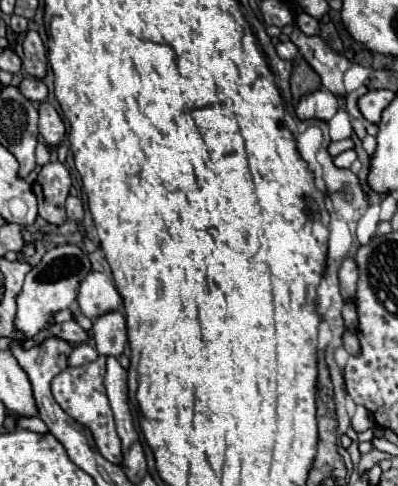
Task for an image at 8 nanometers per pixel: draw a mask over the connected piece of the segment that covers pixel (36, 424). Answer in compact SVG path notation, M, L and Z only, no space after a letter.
M38 415L18 417L18 419L16 419L16 427L20 427L20 429L30 429L30 431L36 431L36 433L48 433L48 427L44 425L44 421L42 421Z

